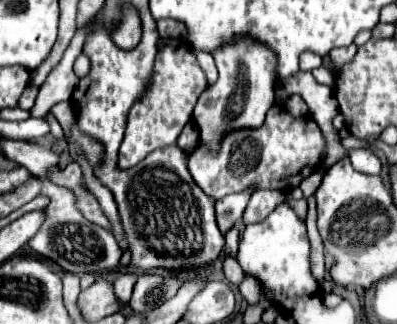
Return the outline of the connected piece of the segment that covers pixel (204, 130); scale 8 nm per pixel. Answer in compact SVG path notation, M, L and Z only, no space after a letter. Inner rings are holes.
M241 38L233 46L223 46L213 52L213 58L219 68L219 80L209 86L195 104L193 120L199 128L199 148L217 152L225 132L237 128L259 128L265 120L267 110L275 104L275 86L277 86L277 60L275 54L263 44L251 42L251 38Z

